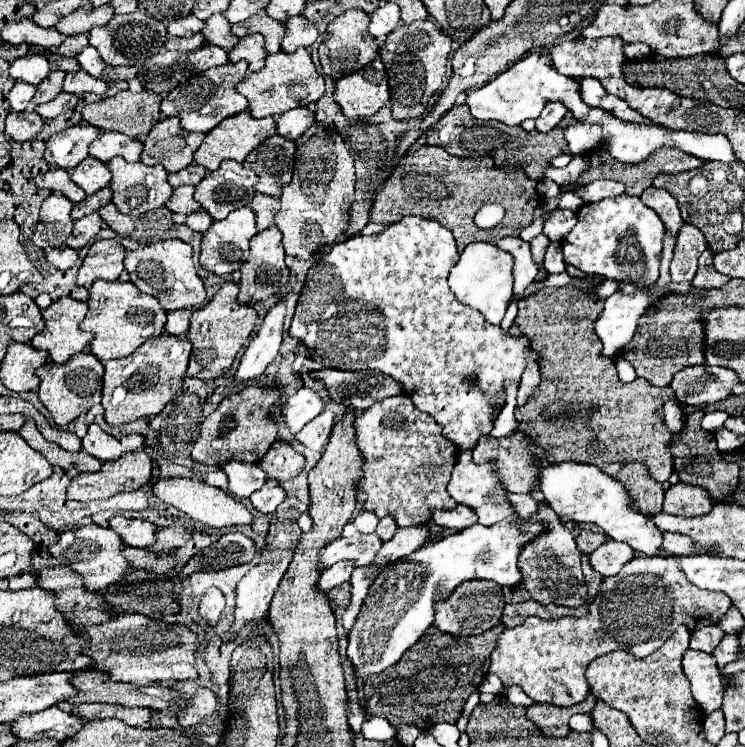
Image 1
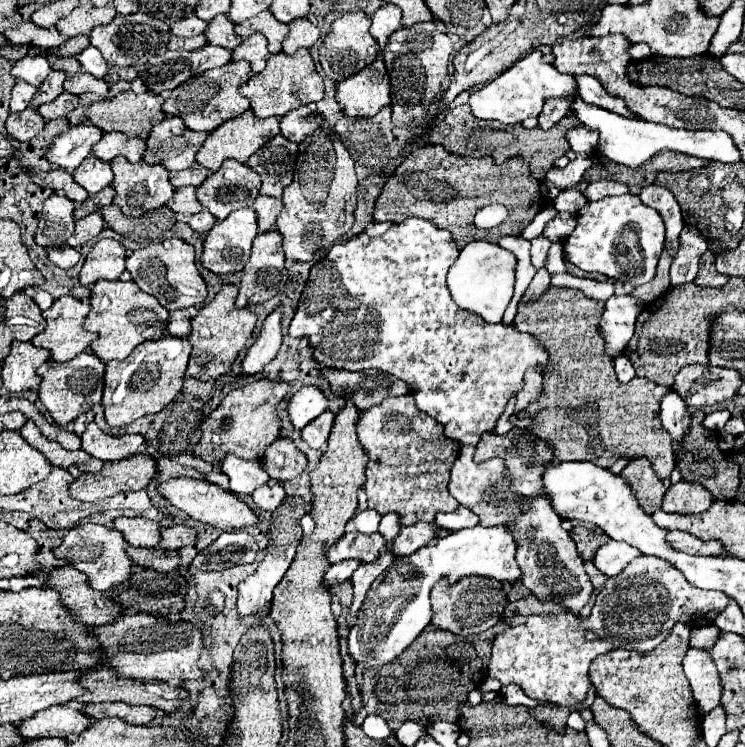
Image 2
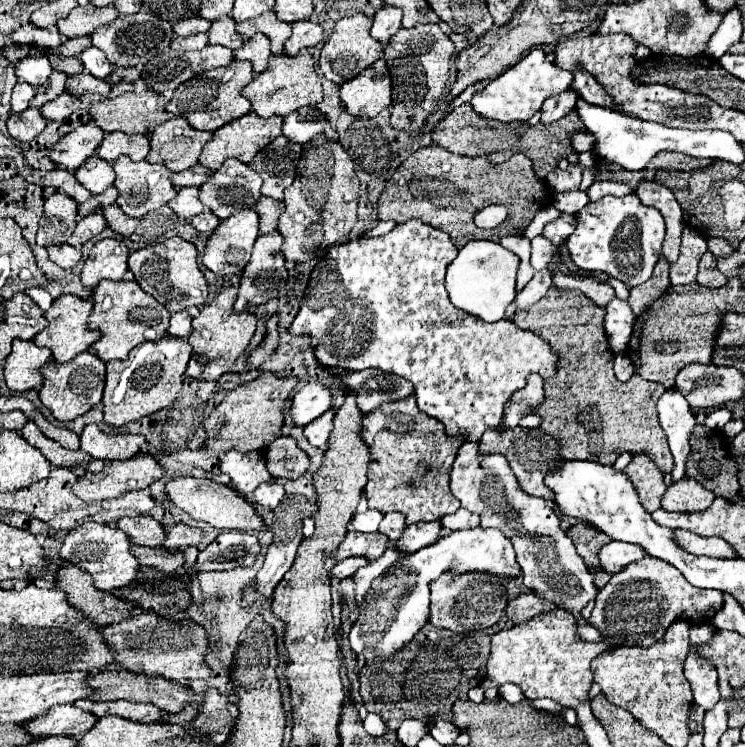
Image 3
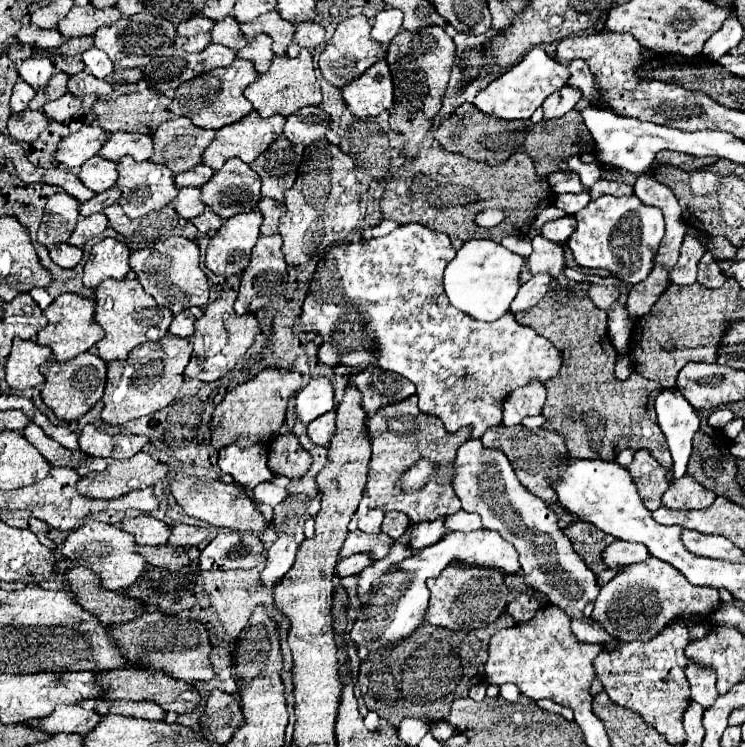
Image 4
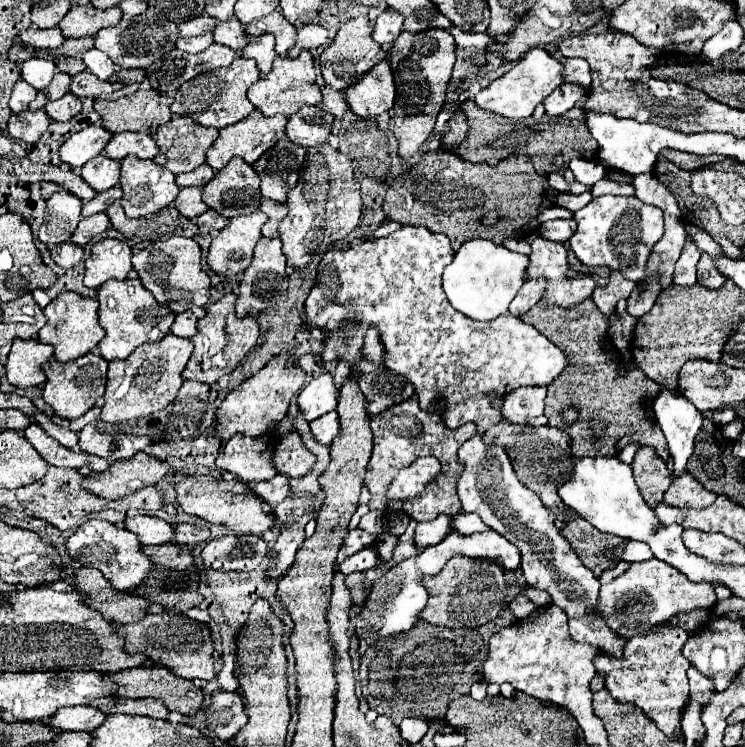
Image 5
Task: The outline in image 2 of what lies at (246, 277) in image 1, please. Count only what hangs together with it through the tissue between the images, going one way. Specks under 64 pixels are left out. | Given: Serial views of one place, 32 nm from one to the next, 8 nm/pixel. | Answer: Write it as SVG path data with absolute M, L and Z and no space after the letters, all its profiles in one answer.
M268 230L258 234L252 242L252 254L242 268L242 282L240 294L236 298L236 306L250 306L260 304L276 296L288 282L288 270L284 268L284 250L282 250L282 236L278 230Z

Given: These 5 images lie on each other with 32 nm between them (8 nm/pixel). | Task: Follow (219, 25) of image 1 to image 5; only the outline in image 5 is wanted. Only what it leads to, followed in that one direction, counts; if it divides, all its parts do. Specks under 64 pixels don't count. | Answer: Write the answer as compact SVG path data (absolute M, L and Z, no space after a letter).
M236 16L228 18L226 22L218 22L216 28L212 30L214 34L214 42L224 44L228 48L232 48L234 52L240 52L246 44L248 44L248 34L244 32L240 20L236 20Z

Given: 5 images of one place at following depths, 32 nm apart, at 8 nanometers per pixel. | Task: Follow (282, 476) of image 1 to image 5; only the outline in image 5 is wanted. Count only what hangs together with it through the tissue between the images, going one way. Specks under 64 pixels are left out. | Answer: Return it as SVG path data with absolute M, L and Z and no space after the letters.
M288 432L284 438L276 440L272 452L272 466L278 474L284 474L288 478L300 478L314 466L314 462L316 456L304 448L300 434Z

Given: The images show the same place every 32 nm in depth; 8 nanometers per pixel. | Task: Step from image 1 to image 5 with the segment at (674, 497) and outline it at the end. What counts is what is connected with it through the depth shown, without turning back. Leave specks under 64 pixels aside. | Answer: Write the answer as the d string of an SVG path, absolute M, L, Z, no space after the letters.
M682 474L674 478L670 488L664 494L664 504L676 508L706 508L716 500L714 492L708 492L700 482L694 480L692 474Z

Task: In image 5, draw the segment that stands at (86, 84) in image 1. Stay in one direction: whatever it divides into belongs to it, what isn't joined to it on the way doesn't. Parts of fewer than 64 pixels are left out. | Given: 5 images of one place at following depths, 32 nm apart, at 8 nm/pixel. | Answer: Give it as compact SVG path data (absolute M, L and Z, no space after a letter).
M80 72L76 76L72 76L70 82L70 92L78 98L86 98L86 96L110 96L112 94L112 84L106 80L100 80L96 76L92 76L90 72Z

